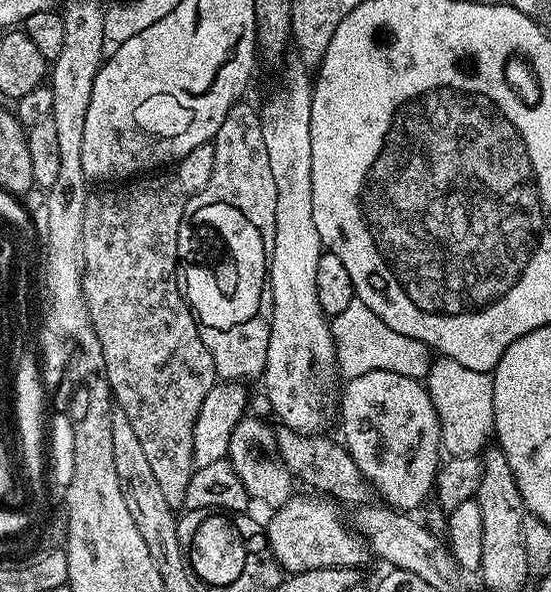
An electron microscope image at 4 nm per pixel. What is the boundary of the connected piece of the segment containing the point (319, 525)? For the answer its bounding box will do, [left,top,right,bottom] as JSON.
[267,496,371,575]

